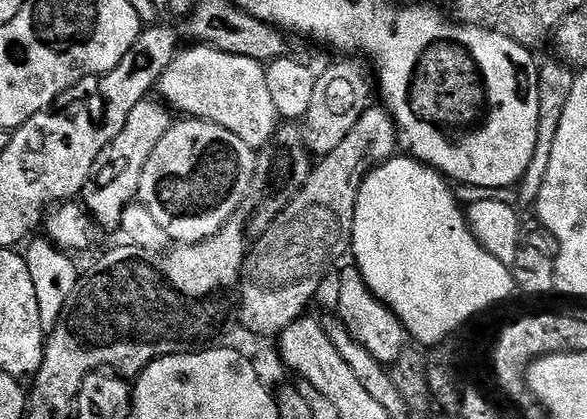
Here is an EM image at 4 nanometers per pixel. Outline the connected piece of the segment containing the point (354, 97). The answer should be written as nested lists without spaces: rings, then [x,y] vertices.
[[[353,60],[340,61],[317,74],[313,97],[300,125],[304,147],[314,157],[323,157],[338,149],[343,138],[354,129],[362,113],[371,104],[370,95],[374,93],[374,85],[369,68],[363,60]]]

